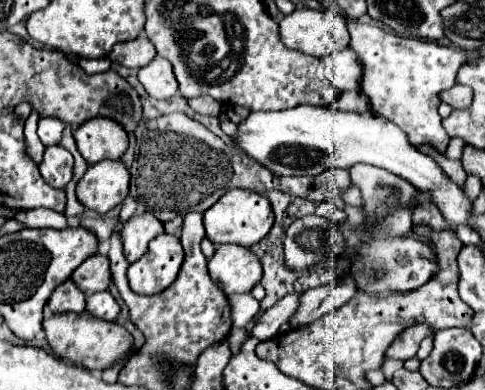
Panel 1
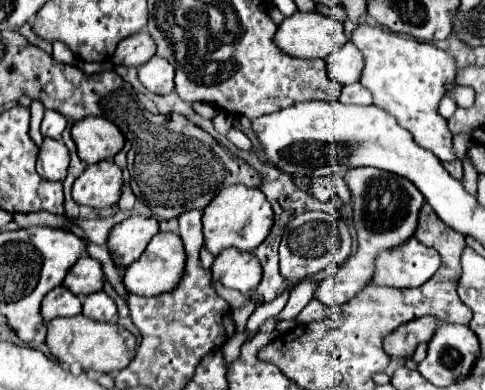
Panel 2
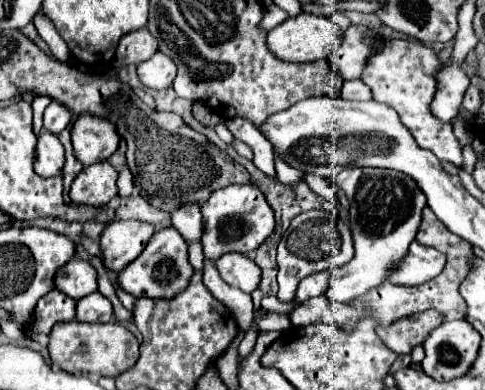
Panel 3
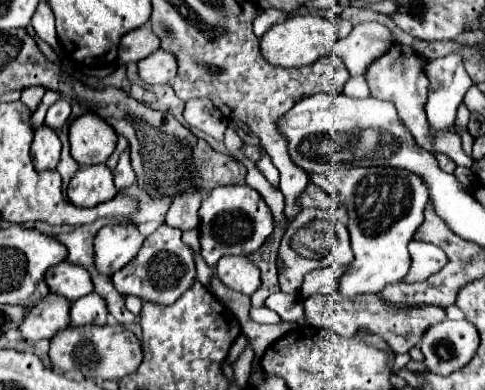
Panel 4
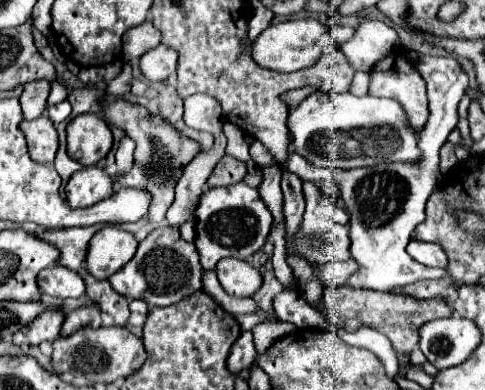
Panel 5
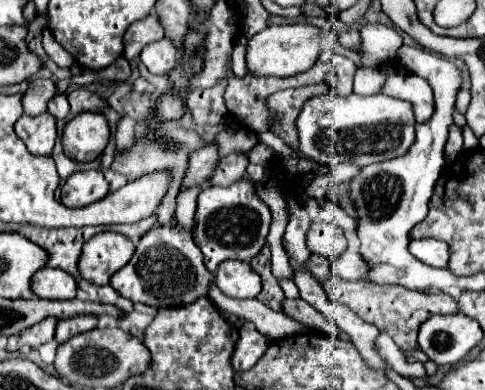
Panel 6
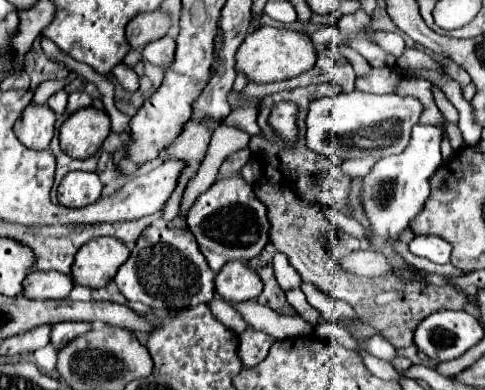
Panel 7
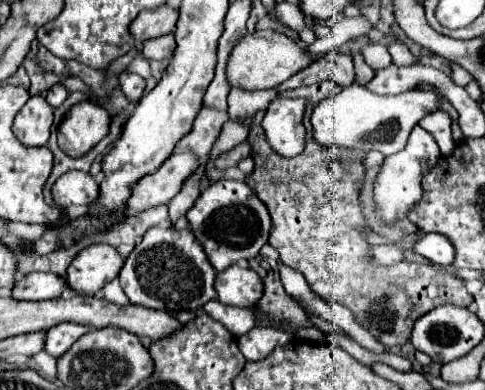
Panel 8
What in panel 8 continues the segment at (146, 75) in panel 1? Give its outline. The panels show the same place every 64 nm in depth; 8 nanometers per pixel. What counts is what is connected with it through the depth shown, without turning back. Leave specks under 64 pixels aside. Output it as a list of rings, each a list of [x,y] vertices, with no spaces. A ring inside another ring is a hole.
[[[164,34],[160,38],[152,38],[144,42],[144,56],[148,60],[164,60],[164,58],[172,58],[172,52],[176,48],[176,40],[174,34]]]

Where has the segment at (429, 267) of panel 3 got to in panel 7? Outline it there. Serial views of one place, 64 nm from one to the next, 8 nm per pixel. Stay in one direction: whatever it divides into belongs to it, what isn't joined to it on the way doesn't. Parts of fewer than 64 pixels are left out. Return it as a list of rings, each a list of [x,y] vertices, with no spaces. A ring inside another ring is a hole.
[[[428,234],[428,236],[416,236],[410,242],[410,252],[416,256],[422,256],[422,258],[428,258],[436,264],[448,264],[452,246],[444,238]]]

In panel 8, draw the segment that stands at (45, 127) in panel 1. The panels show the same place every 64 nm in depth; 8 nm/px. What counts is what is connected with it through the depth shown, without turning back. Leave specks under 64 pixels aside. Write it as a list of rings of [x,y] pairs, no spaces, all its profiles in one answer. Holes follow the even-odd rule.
[[[54,84],[54,86],[50,86],[50,90],[46,92],[46,100],[48,100],[48,104],[52,106],[52,108],[58,108],[64,100],[66,100],[66,96],[68,96],[68,90],[66,90],[66,86],[64,84]]]

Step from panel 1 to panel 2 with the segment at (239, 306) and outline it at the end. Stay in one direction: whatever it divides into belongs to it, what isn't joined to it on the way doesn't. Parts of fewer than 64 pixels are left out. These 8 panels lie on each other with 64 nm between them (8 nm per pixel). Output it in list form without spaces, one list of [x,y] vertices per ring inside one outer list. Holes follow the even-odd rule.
[[[250,300],[244,308],[240,308],[240,310],[234,310],[234,322],[236,322],[236,330],[240,330],[240,332],[244,332],[244,326],[246,326],[246,320],[248,320],[248,316],[254,312],[254,302]]]

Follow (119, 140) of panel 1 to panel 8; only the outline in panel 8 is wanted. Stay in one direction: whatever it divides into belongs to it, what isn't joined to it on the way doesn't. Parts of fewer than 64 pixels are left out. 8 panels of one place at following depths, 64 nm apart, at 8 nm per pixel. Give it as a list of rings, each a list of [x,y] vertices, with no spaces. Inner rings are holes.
[[[92,100],[74,104],[58,128],[58,144],[72,158],[84,156],[94,144],[98,144],[108,134],[108,126],[110,114],[100,104]]]

